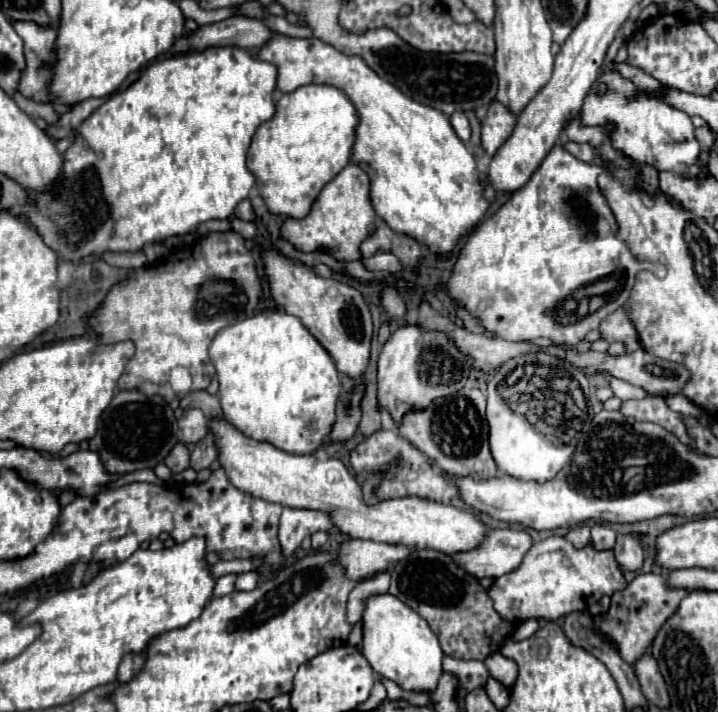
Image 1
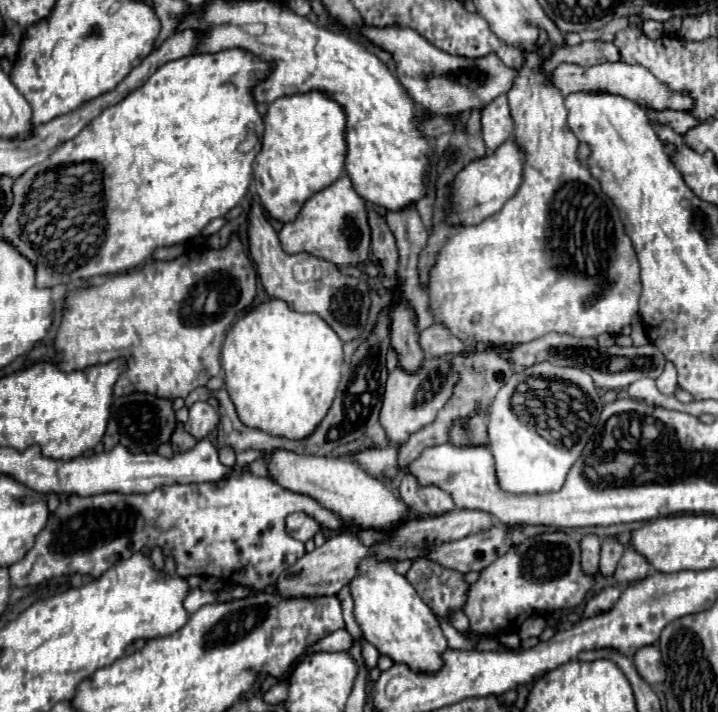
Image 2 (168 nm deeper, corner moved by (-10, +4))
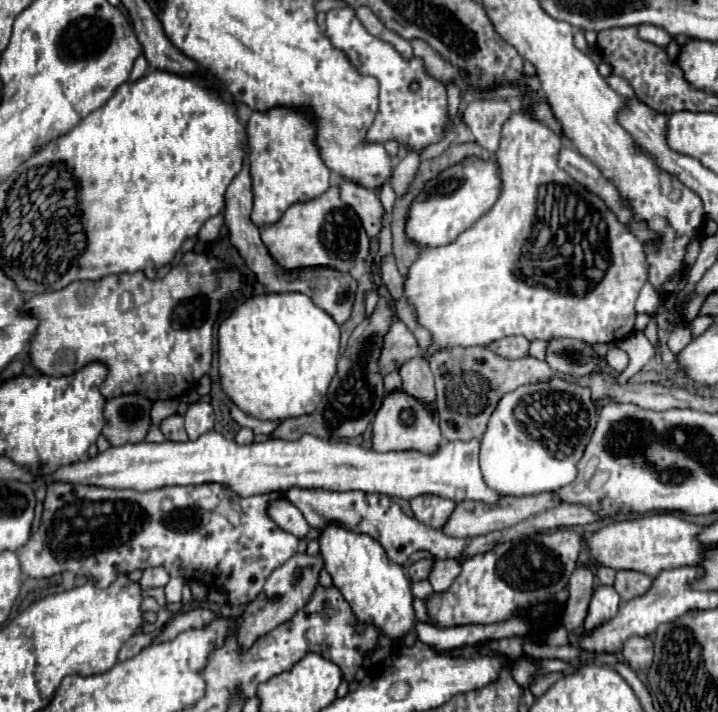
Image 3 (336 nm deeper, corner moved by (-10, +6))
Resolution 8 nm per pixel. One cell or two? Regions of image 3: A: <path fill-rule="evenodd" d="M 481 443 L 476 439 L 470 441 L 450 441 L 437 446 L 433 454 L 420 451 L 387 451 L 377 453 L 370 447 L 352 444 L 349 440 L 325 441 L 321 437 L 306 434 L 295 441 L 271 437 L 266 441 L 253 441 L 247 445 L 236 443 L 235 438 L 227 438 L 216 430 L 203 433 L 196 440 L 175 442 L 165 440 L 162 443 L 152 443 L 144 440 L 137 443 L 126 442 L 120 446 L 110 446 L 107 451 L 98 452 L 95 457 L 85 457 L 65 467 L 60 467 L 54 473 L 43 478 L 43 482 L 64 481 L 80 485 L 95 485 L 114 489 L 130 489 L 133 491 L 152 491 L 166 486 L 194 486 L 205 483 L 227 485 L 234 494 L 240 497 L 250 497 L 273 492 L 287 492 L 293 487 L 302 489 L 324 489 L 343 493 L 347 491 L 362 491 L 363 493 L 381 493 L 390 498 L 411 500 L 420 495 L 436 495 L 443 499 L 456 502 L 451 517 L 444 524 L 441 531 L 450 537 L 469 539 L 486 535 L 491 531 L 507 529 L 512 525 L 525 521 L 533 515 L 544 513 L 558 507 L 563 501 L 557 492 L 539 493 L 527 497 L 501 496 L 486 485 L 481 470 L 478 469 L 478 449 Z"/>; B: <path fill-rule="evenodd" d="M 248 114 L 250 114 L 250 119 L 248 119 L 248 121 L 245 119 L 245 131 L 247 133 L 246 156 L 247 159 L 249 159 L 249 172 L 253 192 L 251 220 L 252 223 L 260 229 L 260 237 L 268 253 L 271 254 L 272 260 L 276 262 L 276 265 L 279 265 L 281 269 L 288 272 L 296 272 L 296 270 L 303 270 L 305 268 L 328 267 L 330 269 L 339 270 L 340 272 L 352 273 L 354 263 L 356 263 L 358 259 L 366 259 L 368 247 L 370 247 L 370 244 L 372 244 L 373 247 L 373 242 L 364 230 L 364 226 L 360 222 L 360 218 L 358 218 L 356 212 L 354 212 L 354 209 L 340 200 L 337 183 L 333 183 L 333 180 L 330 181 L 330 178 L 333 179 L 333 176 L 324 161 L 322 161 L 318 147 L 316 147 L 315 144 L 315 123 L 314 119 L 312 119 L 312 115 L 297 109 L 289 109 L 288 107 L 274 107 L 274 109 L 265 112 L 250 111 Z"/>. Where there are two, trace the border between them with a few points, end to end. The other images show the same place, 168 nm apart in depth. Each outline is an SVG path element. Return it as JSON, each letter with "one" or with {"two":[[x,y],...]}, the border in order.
{"A":{"two":[[501,496],[491,503],[483,500],[467,499],[460,500],[456,504]]},"B":{"two":[[332,182],[316,198],[292,204],[277,220],[270,224],[262,225],[259,228]]}}

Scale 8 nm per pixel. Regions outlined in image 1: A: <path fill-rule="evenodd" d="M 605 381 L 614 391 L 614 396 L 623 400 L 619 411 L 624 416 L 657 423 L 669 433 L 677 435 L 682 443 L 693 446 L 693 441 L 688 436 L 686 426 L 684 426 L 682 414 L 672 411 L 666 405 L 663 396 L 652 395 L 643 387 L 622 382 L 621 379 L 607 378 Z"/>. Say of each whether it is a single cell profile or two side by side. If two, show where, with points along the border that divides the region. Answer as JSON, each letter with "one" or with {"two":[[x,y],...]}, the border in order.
{"A":{"two":[[651,395],[646,398],[623,401]]}}

